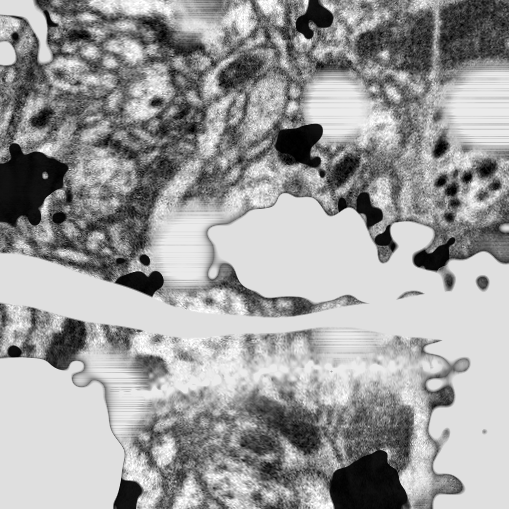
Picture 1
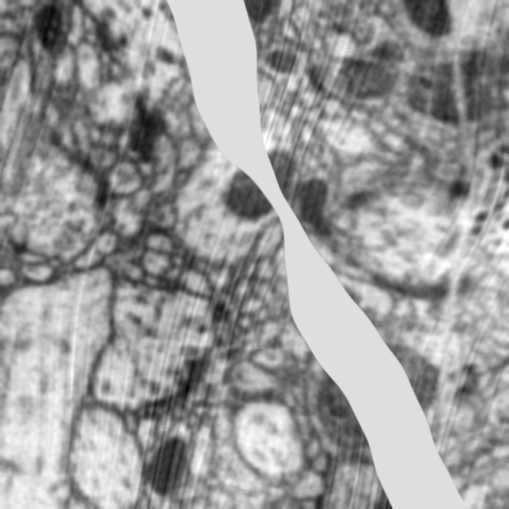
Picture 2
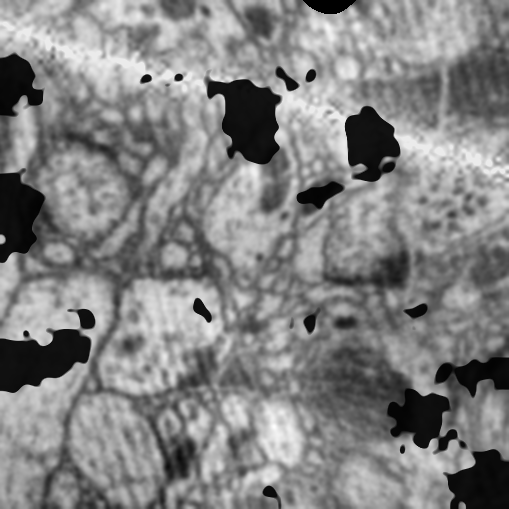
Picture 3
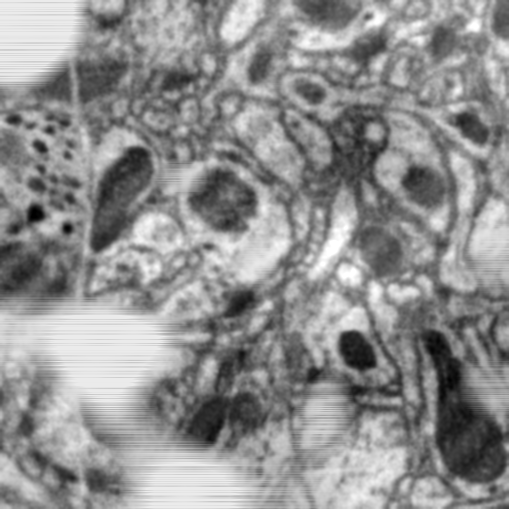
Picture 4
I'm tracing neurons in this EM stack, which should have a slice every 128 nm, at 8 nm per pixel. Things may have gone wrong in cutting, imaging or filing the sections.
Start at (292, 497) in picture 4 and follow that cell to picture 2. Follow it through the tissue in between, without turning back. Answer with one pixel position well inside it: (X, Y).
(199, 464)

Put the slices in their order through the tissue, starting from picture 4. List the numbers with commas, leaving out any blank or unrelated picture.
4, 1, 3, 2

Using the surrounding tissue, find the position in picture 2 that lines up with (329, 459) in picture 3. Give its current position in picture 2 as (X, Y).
(333, 488)

